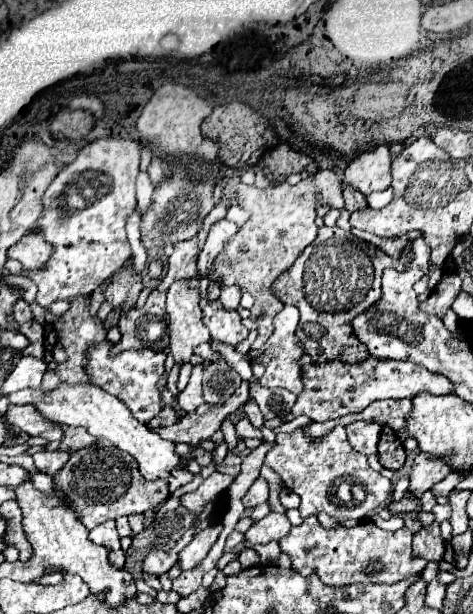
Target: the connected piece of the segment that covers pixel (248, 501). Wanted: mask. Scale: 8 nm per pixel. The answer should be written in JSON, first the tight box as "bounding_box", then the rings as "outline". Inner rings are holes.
{"bounding_box":[242,476,268,510],"outline":[[[260,476],[260,478],[250,486],[250,490],[244,494],[242,502],[244,502],[246,510],[252,510],[254,506],[268,502],[268,482]]]}

